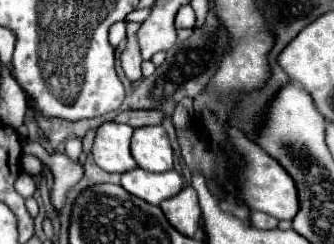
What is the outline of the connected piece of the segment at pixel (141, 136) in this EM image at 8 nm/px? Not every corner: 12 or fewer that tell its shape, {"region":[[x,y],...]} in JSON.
{"region":[[164,126],[136,128],[136,164],[154,174],[174,170]]}

